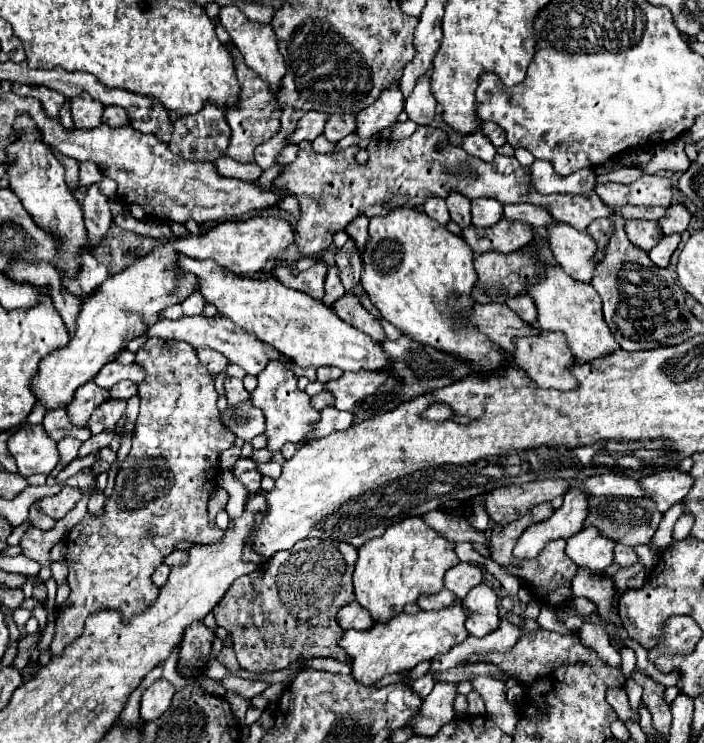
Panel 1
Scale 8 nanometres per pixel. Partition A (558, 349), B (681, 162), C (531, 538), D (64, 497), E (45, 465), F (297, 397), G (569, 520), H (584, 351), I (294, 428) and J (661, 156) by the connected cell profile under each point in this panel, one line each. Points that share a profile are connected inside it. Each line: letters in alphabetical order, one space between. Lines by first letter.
A
B J
C G
D
E
F I
H

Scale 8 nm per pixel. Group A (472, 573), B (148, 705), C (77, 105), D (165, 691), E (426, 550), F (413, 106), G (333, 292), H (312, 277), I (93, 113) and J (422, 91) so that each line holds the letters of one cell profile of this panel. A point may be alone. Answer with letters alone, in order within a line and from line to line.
A
B D
C I
E
F J
G
H

